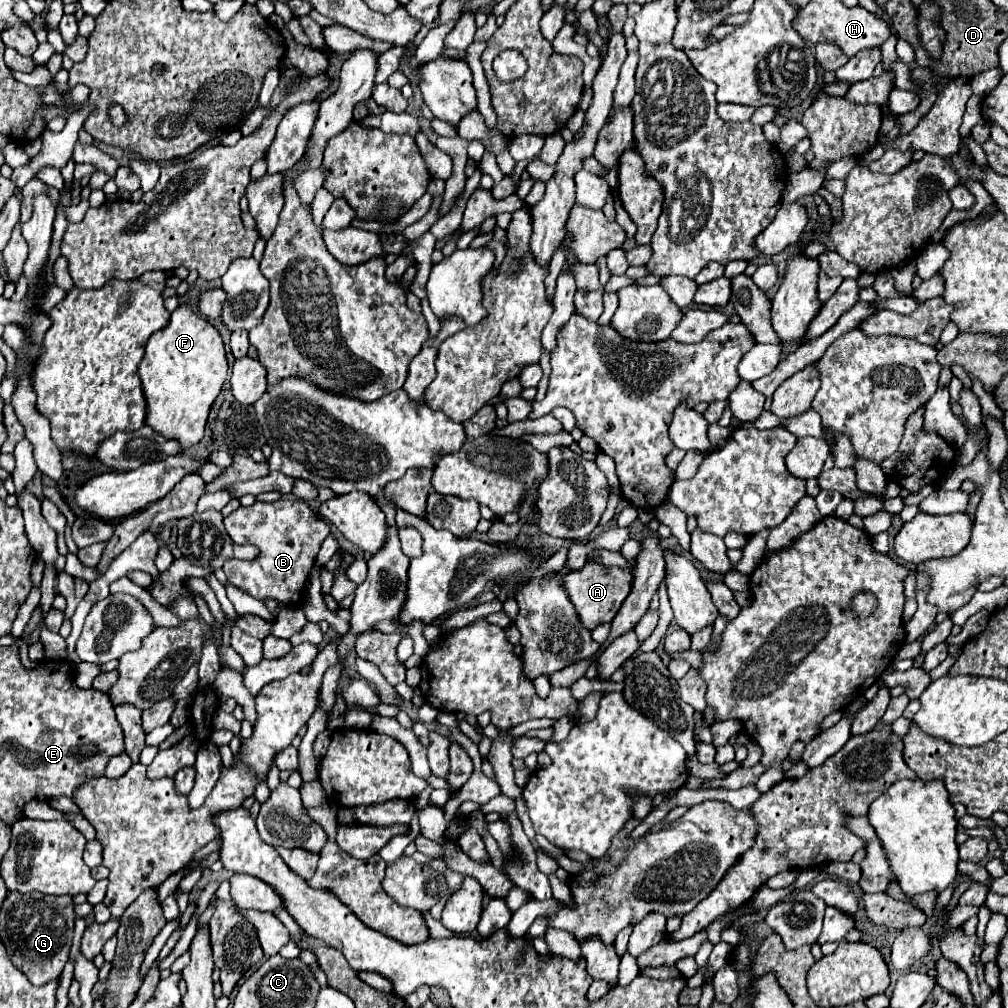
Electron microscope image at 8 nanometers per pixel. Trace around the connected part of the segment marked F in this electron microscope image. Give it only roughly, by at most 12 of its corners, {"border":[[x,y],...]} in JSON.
{"border":[[172,312],[138,366],[146,424],[202,440],[226,380],[222,334]]}

